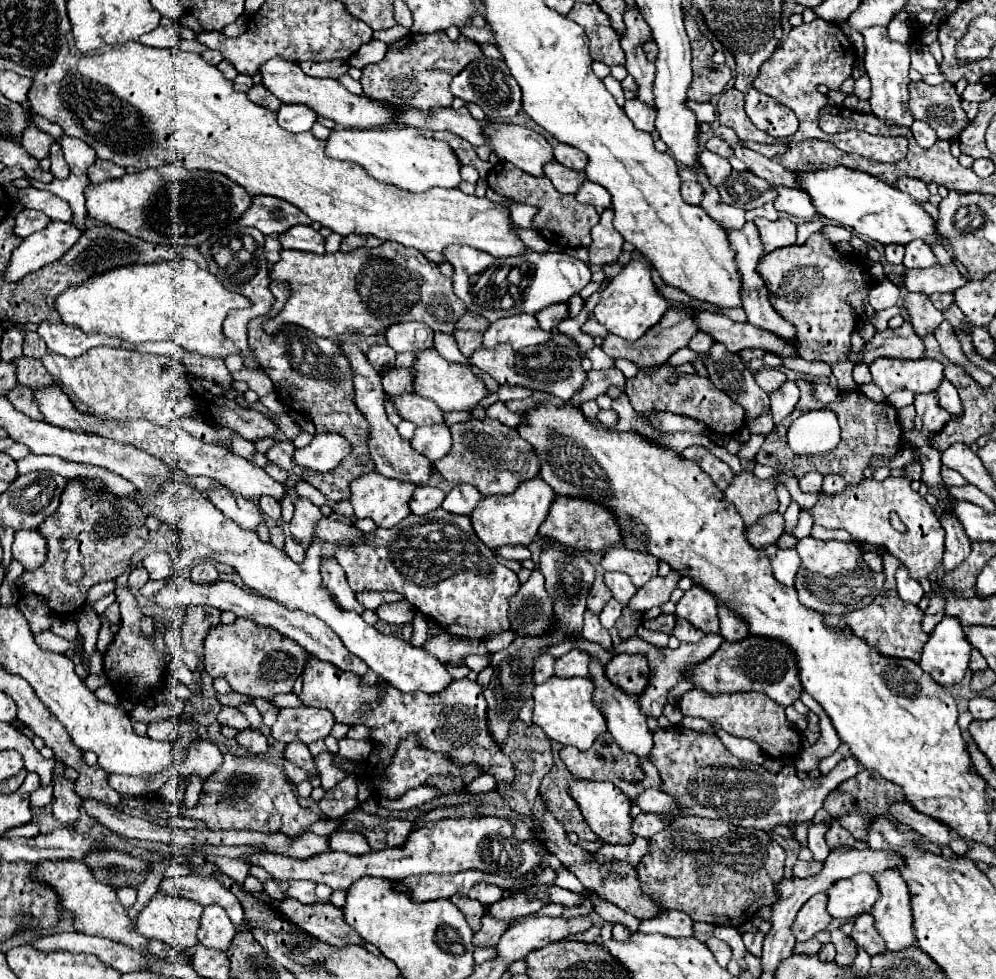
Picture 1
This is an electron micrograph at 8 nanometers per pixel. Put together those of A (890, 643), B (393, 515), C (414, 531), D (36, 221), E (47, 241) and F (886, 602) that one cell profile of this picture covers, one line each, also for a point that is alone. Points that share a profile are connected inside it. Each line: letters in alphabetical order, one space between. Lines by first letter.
A F
B
C
D
E

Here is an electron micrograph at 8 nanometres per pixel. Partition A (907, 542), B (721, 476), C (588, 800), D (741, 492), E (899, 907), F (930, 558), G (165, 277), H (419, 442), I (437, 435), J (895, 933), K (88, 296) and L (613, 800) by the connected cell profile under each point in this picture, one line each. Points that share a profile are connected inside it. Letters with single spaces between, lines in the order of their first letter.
A F
B
C L
D
E J
G K
H I

